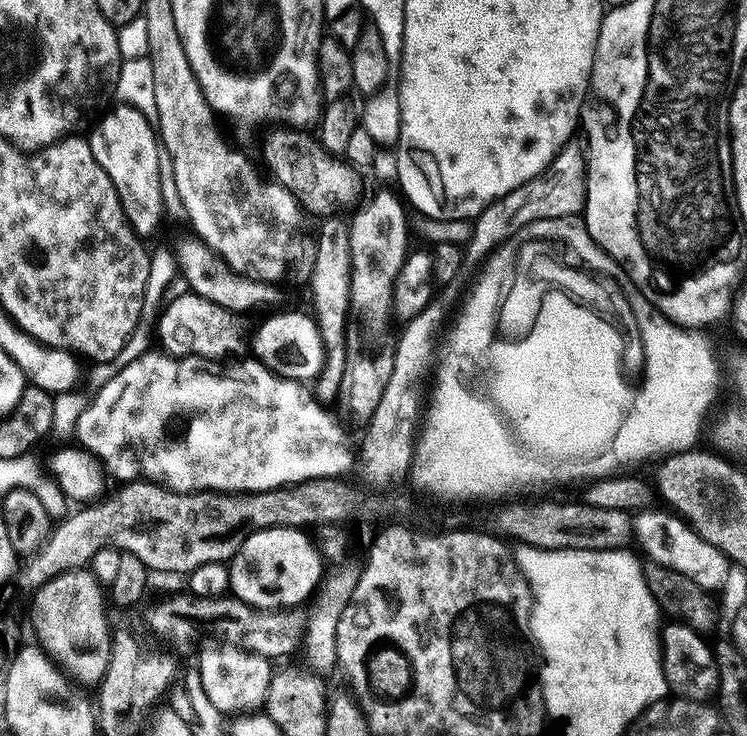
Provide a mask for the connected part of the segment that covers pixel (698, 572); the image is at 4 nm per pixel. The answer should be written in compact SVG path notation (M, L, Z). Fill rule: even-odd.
M640 510L631 517L632 535L635 543L640 543L640 548L647 559L658 562L670 570L678 570L678 574L686 574L699 588L713 590L720 588L728 580L730 561L710 542L706 542L693 530L685 520L671 511L652 512L653 510Z

